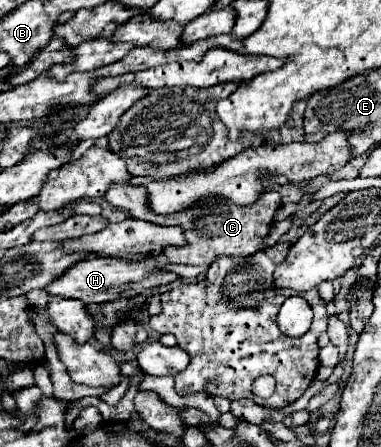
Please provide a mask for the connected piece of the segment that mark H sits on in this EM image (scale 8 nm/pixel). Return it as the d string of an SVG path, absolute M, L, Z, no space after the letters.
M86 258L70 266L62 276L52 280L44 290L50 296L62 296L62 298L76 298L82 300L84 304L90 302L106 302L108 298L116 298L116 294L146 294L148 290L154 290L160 284L168 284L176 280L178 276L166 272L166 270L146 270L138 262L130 260L118 260L118 258Z

